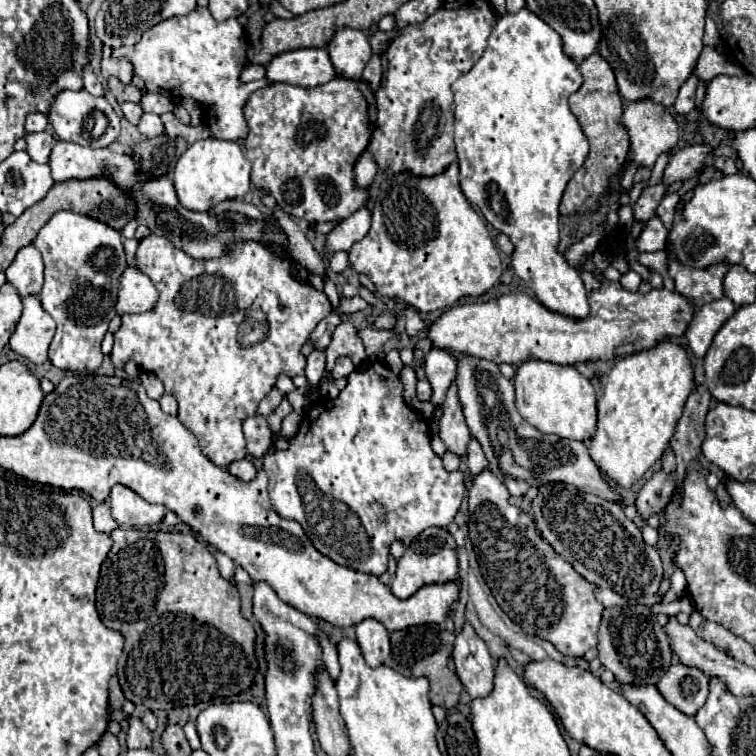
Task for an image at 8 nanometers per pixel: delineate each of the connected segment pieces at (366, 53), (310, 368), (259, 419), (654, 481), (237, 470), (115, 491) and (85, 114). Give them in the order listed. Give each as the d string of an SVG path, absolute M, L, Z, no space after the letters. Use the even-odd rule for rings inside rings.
M352 28L338 30L326 50L336 68L336 74L350 80L362 78L362 70L372 56L366 34L362 30Z
M314 350L308 358L306 358L306 368L304 368L304 376L308 378L308 386L318 386L322 376L324 376L324 368L326 368L326 354L324 350Z
M254 414L254 416L248 416L242 426L244 426L248 454L262 458L272 444L272 432L266 424L266 418L262 414Z
M658 470L652 474L652 478L642 486L636 508L642 518L648 518L650 514L660 514L664 506L670 502L676 488L676 474L668 474L666 470Z
M244 458L244 460L236 460L236 462L232 462L232 464L228 466L228 472L230 472L232 476L244 480L244 482L254 480L254 476L256 476L256 470L254 470L252 462L246 460L246 458Z
M116 484L112 488L110 500L112 500L114 520L130 528L160 524L168 512L168 508L164 508L162 504L150 504L144 498L140 498L134 490L122 484Z
M62 90L62 92L58 92L50 102L48 122L54 126L54 132L58 134L60 140L90 146L90 148L104 148L104 146L112 144L120 134L120 120L116 116L114 108L106 102L106 98L96 98L86 90L76 90L76 92L74 90ZM100 114L104 114L108 118L108 126L100 136L94 136L92 130L96 128Z

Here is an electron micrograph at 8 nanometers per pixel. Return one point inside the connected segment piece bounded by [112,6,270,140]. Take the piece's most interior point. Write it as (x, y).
(197, 56)

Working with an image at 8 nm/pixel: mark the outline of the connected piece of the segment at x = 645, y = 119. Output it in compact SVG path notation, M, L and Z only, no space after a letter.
M650 98L630 102L630 106L624 108L624 112L620 116L620 126L630 136L630 156L636 162L636 166L652 168L656 158L664 152L670 152L678 142L678 126L674 122L672 112L668 108L664 108L662 104L656 104Z

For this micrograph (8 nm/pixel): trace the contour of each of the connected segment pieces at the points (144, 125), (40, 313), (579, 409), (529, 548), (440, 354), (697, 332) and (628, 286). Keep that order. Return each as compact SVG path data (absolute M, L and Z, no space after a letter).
M142 114L140 122L138 122L138 130L146 138L154 138L154 136L158 136L158 134L164 132L164 126L160 122L160 116L156 116L156 114Z
M28 296L20 322L10 338L10 348L32 364L44 364L48 360L48 346L54 330L56 322L42 310L38 296Z
M526 360L514 376L516 408L520 416L542 434L556 434L570 440L588 440L596 432L596 388L574 366L560 366L544 360Z
M482 470L480 474L474 476L472 486L468 490L468 532L470 532L468 536L476 552L476 558L480 560L478 564L482 576L490 586L500 608L524 632L552 642L556 650L562 652L564 656L578 658L588 648L596 646L596 632L604 606L594 598L594 584L584 580L562 556L556 556L556 552L552 552L552 546L538 536L532 518L520 508L512 506L508 498L510 494L506 486L490 470Z
M432 348L426 354L424 362L426 378L432 386L432 398L430 404L434 406L434 414L428 418L428 422L438 422L444 414L444 402L446 402L446 392L456 376L456 358L450 356L448 352L440 348Z
M728 298L712 300L712 304L704 304L702 308L694 310L694 316L684 334L684 342L696 358L702 358L706 354L708 346L712 344L712 338L716 336L724 320L732 316L734 310L736 306Z
M630 270L628 274L622 274L618 282L620 282L620 286L622 286L624 290L630 290L630 292L636 292L636 290L638 290L638 286L640 286L640 282L642 282L642 278L640 278L640 274L638 274L638 272Z

